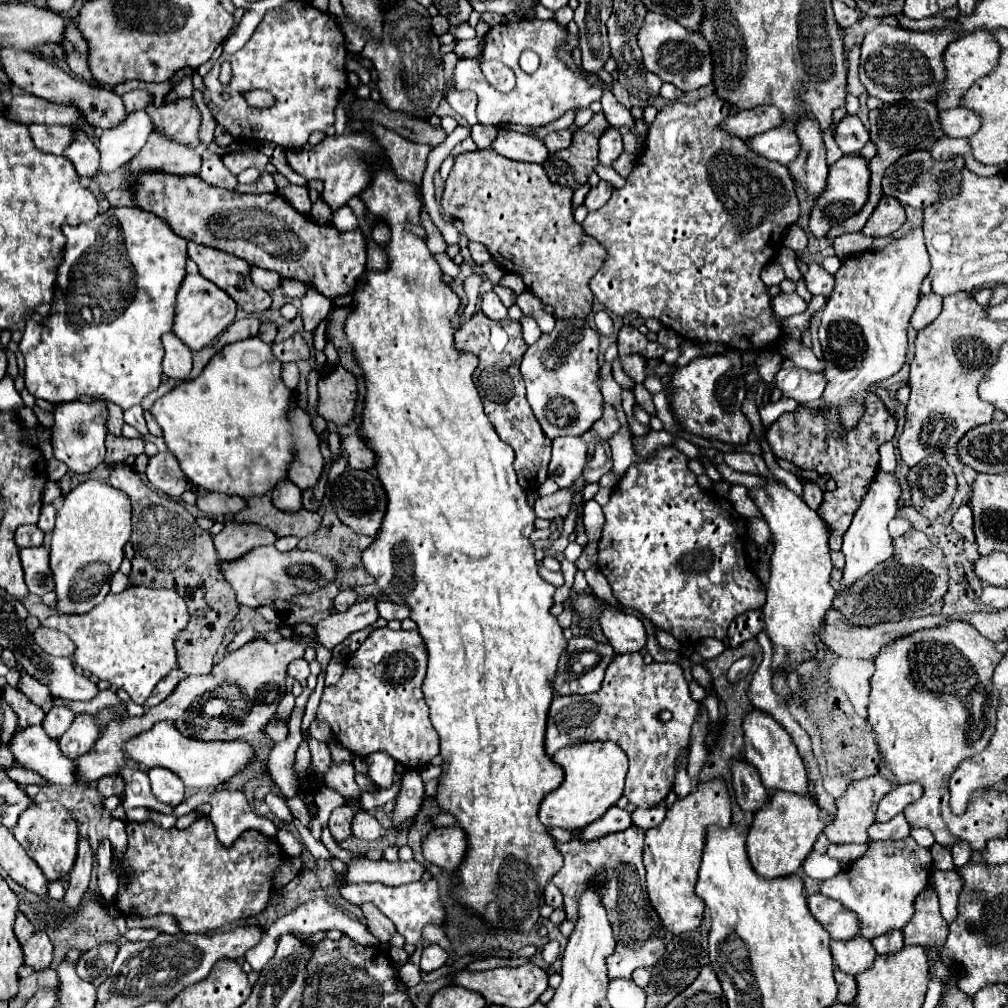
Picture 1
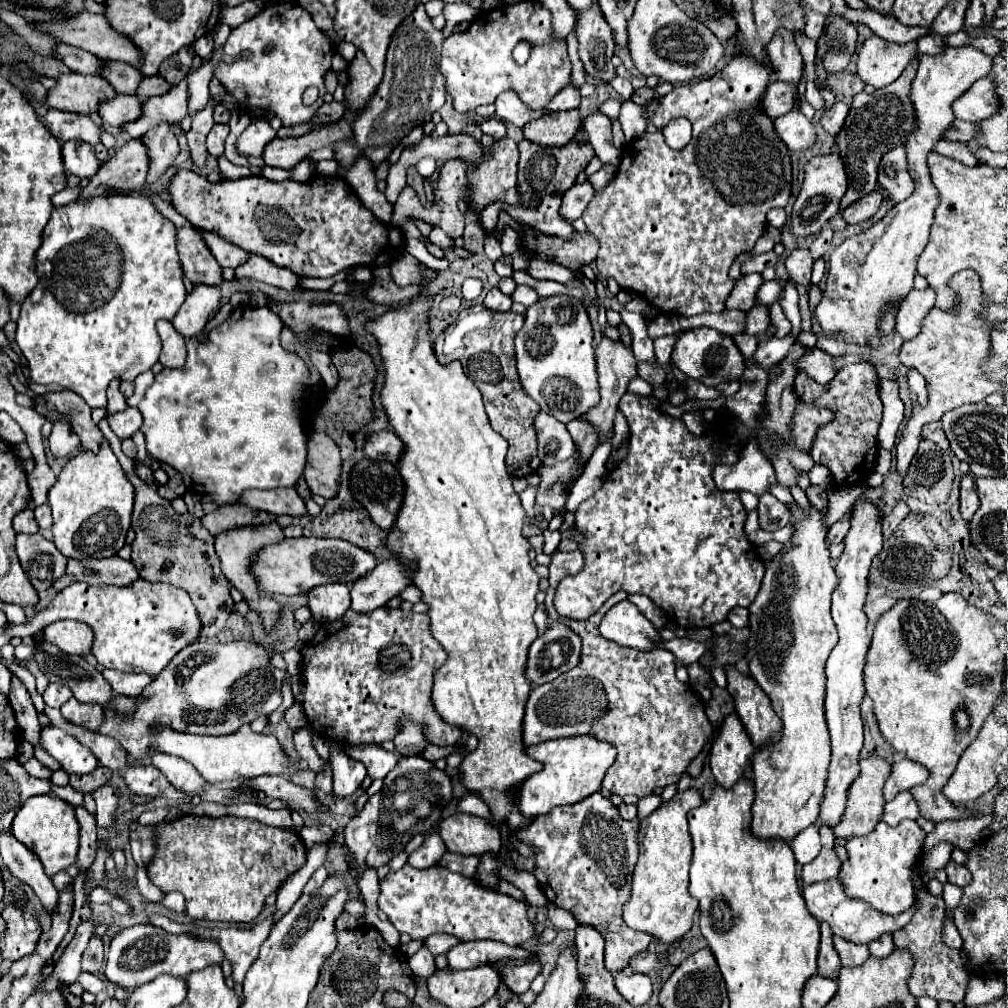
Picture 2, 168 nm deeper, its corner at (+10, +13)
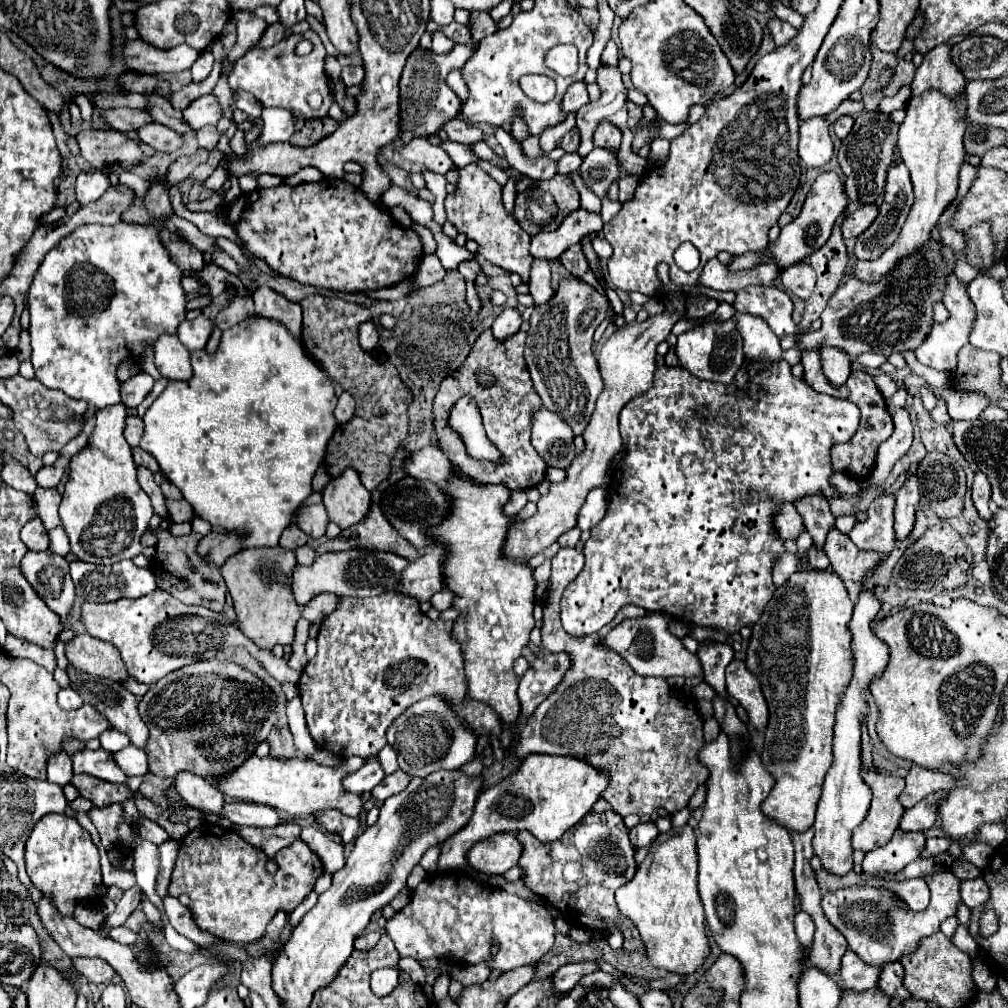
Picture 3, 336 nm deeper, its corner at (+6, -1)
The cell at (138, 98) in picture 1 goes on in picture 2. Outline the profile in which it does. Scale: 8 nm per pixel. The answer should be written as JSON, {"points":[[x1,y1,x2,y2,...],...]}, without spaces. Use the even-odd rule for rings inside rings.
{"points":[[148,76,144,78,138,88,136,88,136,96,138,98,150,98,150,96,162,96,170,90,170,84,166,84,160,76]]}

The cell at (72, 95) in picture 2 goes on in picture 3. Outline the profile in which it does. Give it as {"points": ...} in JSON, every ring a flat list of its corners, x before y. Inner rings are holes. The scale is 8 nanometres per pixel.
{"points":[[112,108,112,110,106,110,104,118,118,132,136,132,138,128,154,122,148,112,132,110,132,108]]}

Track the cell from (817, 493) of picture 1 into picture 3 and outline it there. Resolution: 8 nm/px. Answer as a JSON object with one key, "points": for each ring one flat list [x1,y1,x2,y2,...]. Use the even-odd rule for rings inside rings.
{"points":[[836,528,826,538,826,548,824,550,830,556,834,572,844,582,848,582,848,580,862,582,862,580,866,580,874,572,874,568,882,562,882,556,878,552,858,550,848,540,848,536,844,536,842,532,838,532]]}

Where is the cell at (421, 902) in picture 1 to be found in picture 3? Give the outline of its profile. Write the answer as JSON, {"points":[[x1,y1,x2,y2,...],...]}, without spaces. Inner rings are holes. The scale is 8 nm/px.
{"points":[[442,872,418,884,410,904,404,910,396,912,396,916,386,922,386,934,396,944,396,950,400,952,400,956,410,956,416,960,452,958,466,964,486,962,492,970,508,972,522,964,532,964,540,960,552,948,556,930,554,930,554,918,548,914,548,910,542,904,530,898,508,894,504,890,496,890,496,888,488,890,482,882,468,876,466,872,454,872,454,874],[492,940,500,942,500,950,494,956,490,954]]}

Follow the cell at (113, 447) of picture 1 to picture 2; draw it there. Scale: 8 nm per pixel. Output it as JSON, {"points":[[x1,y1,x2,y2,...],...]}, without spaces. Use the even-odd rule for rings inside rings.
{"points":[[126,408,124,412,110,414,108,424,120,440,126,440,142,426,142,414,140,414,138,408]]}

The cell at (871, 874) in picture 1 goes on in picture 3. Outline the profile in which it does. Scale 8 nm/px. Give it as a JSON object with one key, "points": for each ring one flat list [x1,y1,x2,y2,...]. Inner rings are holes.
{"points":[[896,830,892,840,886,846,874,848,866,854,862,862,864,872,882,874,882,872,898,872,912,860,916,860,924,848,924,834,922,832,904,832]]}

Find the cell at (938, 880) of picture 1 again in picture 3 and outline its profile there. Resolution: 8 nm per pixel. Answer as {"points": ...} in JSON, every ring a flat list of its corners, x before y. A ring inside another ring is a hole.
{"points":[[982,876,974,878,974,880,964,880,962,882,962,902,968,908,976,908,976,906,984,906,990,898,990,888,986,884,986,880]]}

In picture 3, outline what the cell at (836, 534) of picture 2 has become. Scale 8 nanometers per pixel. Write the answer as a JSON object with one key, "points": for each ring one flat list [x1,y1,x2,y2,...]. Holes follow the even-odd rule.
{"points":[[882,494,870,504,868,518,852,528,850,540,860,550,890,554,896,544,892,524,894,524,894,494]]}

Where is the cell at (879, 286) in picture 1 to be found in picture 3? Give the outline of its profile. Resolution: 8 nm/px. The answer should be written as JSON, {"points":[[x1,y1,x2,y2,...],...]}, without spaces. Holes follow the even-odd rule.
{"points":[[926,92,926,96,910,98,906,106,906,120,898,132,898,148,902,152,902,162,908,166,914,184,914,206,906,218,900,238,892,248,888,248,878,260,858,262,854,278,860,280,880,280,882,274,894,268,894,262,916,252,928,242,930,232,938,224,944,208,956,198,958,192,958,172,964,164,962,136,966,130,964,112,958,112,950,100,942,100,938,92]]}

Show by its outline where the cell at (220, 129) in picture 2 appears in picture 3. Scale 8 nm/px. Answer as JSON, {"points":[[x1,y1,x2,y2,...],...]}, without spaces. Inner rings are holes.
{"points":[[222,164,218,166,218,170,214,170,211,176,205,181,204,185,213,192,220,191,222,188,222,184,226,182,226,172,224,172,224,168,222,168]]}

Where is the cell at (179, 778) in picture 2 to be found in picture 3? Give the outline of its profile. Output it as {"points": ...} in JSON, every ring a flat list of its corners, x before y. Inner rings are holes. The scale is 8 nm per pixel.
{"points":[[178,774,174,780,174,786,178,794,192,806,210,814,220,814,224,806,224,796,222,792,208,780,194,776,194,774]]}

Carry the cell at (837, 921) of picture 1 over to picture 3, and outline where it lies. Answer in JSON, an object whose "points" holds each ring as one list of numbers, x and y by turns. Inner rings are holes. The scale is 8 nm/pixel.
{"points":[[952,870,930,872,922,876,930,886,932,898,930,906,922,912,914,912,904,906,904,900,888,888,880,886,850,886,836,892,824,892,822,908,826,918,844,934,850,950,854,950,866,964,882,966,888,962,900,960,904,954,916,952,922,938,932,936,940,930,940,924,954,916,962,898,960,898,960,880]]}

